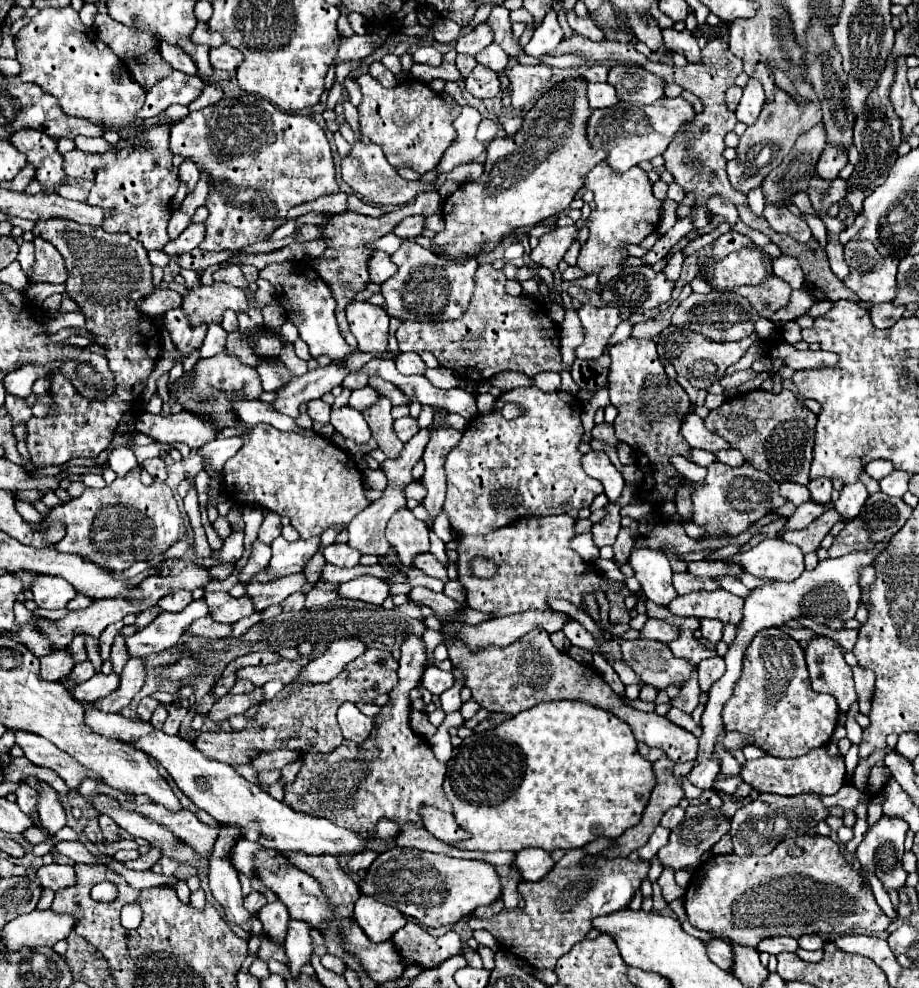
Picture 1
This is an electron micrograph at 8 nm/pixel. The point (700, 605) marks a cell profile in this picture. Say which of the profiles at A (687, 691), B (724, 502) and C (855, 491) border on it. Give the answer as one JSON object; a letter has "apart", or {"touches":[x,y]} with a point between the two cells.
{"A":"apart","B":"apart","C":"apart"}

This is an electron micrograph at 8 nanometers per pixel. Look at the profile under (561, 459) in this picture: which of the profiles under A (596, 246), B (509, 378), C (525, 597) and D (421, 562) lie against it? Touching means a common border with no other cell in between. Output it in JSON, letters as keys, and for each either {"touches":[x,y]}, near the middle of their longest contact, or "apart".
{"A":"apart","B":{"touches":[519,387]},"C":{"touches":[490,531]},"D":"apart"}

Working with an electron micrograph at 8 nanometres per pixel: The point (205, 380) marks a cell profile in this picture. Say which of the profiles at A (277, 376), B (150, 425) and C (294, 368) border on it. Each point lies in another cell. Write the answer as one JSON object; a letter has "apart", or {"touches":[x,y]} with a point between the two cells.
{"A":{"touches":[259,378]},"B":{"touches":[204,418]},"C":"apart"}

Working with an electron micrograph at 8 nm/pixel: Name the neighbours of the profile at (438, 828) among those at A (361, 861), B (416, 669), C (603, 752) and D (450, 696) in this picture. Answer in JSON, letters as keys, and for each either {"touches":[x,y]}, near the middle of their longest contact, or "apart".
{"A":"apart","B":{"touches":[433,807]},"C":{"touches":[462,828]},"D":"apart"}

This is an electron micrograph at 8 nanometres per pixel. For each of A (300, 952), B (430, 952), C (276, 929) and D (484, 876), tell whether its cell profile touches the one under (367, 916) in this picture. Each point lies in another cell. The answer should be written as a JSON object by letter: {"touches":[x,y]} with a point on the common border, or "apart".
{"A":"apart","B":{"touches":[399,928]},"C":"apart","D":{"touches":[386,904]}}

